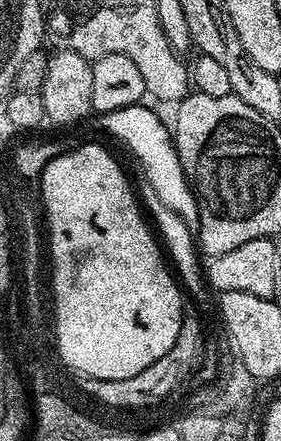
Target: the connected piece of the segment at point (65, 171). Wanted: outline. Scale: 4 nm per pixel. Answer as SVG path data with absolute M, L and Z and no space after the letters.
M93 142L74 150L66 149L46 164L40 177L39 198L43 203L44 221L51 228L49 244L55 248L57 330L66 360L89 377L127 380L127 376L143 372L143 368L155 364L159 356L171 352L171 344L175 344L179 336L181 321L187 317L185 302L181 299L183 290L174 271L167 265L162 243L147 221L142 203L141 206L137 203L129 187L129 178L121 171L120 164Z

